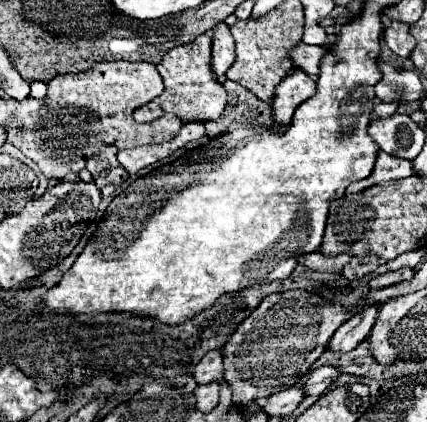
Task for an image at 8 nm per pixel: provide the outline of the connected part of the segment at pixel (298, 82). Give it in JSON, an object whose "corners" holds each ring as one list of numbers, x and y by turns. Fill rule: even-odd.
{"corners":[[290,70,276,86,272,98,272,120,278,126,288,126,294,110,316,92,316,78,302,70]]}

